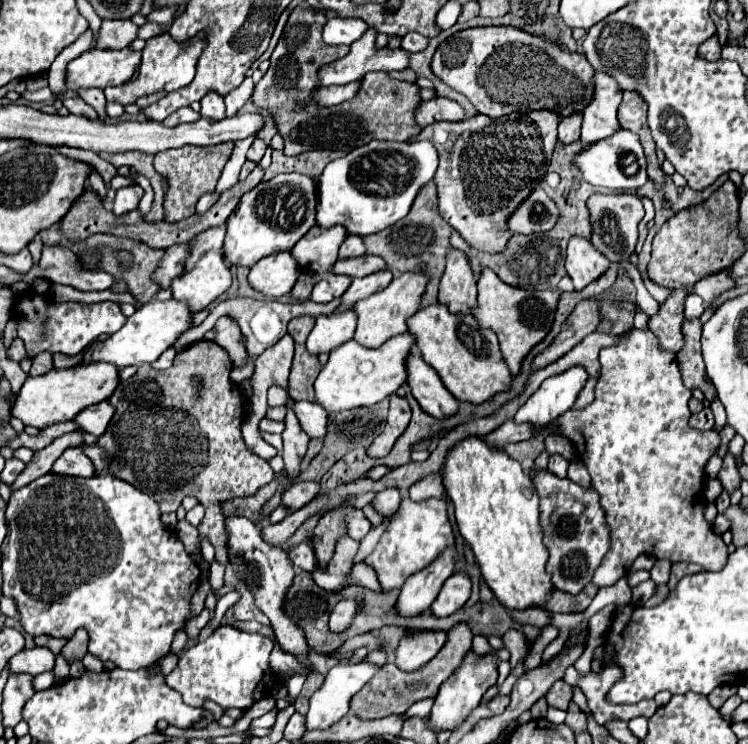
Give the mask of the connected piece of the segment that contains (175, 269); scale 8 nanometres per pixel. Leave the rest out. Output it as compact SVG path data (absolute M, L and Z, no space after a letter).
M181 243L181 245L169 247L165 251L163 259L159 261L155 273L151 275L153 283L157 283L161 289L169 289L171 281L183 271L183 265L185 265L185 259L189 257L189 253L191 253L189 243Z

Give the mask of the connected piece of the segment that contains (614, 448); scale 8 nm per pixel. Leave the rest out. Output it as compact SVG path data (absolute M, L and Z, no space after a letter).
M629 329L623 337L619 337L617 343L613 343L611 347L605 347L601 349L599 353L599 361L601 361L601 373L599 373L599 379L597 379L597 385L595 385L595 399L591 405L587 405L585 409L581 411L567 411L565 415L561 415L557 421L555 421L555 427L553 427L553 435L561 435L565 439L569 439L581 461L585 463L589 475L591 475L591 481L593 481L593 487L595 491L599 493L599 503L605 511L605 519L607 519L607 525L609 525L609 537L611 537L611 547L607 551L607 555L603 557L601 565L597 567L595 575L593 575L593 583L597 587L607 587L607 585L613 585L617 583L623 575L627 575L627 571L631 569L633 561L639 557L639 555L649 555L649 557L655 557L655 559L669 559L671 563L677 563L677 561L685 561L685 563L699 563L701 567L705 567L707 571L719 571L725 567L727 563L729 551L727 545L723 543L723 539L719 535L713 533L711 525L707 523L705 519L705 495L703 495L703 489L705 489L705 465L707 461L715 455L717 447L719 447L719 431L717 429L711 429L711 431L699 431L699 429L693 429L689 427L689 417L691 417L691 411L687 407L687 401L691 399L691 389L687 389L681 381L681 373L679 373L679 367L677 367L677 359L675 359L675 353L671 351L663 351L661 349L661 343L659 339L649 331L649 329Z

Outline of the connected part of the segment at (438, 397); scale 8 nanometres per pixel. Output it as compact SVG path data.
M409 355L407 371L411 393L425 413L435 419L445 419L459 411L459 401L447 391L447 387L443 387L439 375L435 375L419 355Z

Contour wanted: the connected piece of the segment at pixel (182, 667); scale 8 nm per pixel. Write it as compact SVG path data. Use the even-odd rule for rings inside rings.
M225 625L213 631L203 643L197 643L181 653L177 667L165 677L165 683L179 691L183 703L191 707L203 707L203 703L215 701L223 711L249 709L263 697L269 697L277 683L285 683L283 675L275 675L269 655L275 647L275 639L261 633L241 631Z

